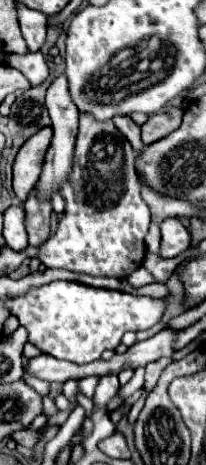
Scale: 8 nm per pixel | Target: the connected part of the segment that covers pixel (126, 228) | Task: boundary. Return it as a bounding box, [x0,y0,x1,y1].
[26,112,150,278]

